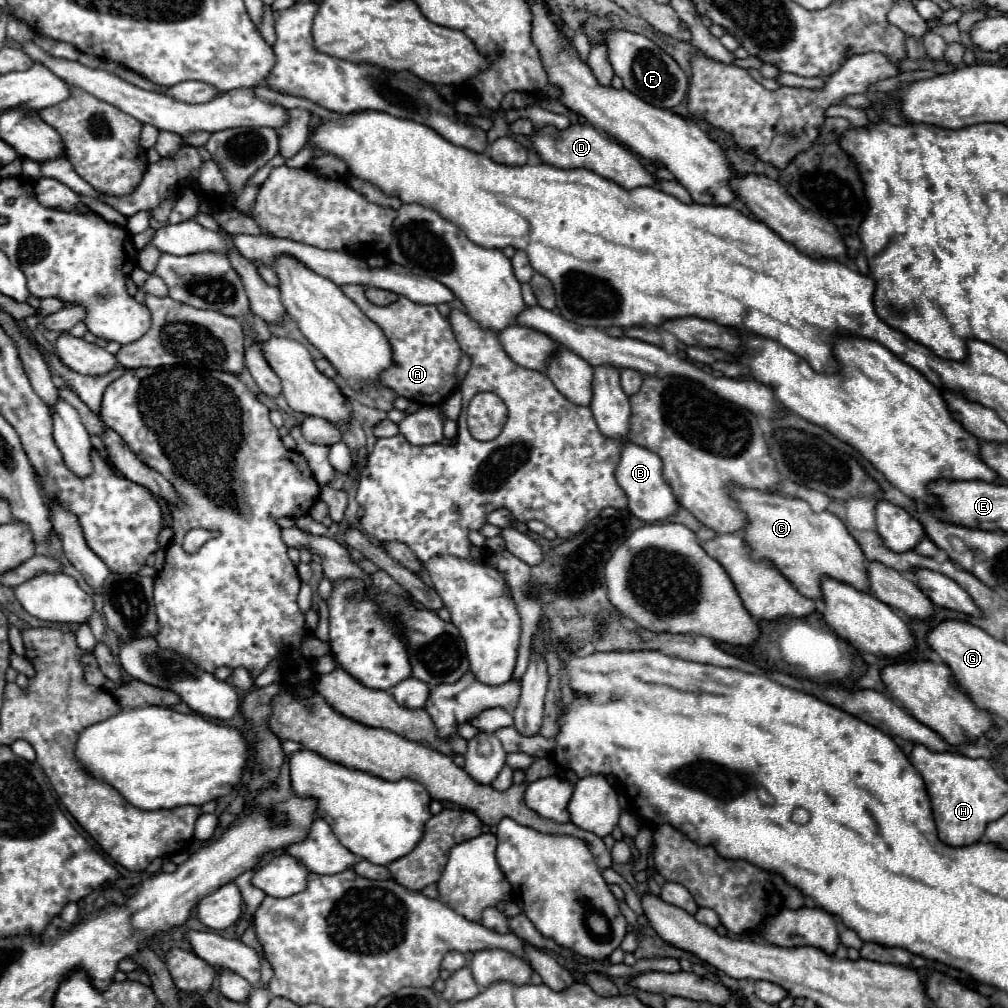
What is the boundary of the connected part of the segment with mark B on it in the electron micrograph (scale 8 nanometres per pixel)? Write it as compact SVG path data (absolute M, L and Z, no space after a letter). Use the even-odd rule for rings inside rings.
M625 444L621 450L621 462L617 466L617 482L629 498L629 512L643 522L659 522L673 516L679 510L679 502L671 492L671 484L663 480L663 462L655 452L641 448L637 444Z

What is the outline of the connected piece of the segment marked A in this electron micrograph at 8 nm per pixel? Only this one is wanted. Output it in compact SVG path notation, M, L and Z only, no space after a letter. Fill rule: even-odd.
M347 284L341 290L365 312L367 318L379 324L389 338L395 366L383 372L381 384L395 390L399 396L415 400L419 406L443 404L455 390L455 368L461 358L461 348L453 336L449 320L441 316L435 306L417 304L405 296L389 306L375 306L365 298L363 286Z

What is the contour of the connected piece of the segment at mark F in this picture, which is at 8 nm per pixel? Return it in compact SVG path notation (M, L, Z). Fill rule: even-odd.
M603 30L603 44L609 52L609 62L613 66L613 72L623 80L623 86L645 100L647 104L653 104L657 108L675 108L689 90L689 80L683 74L683 70L677 66L677 62L665 54L655 42L641 34L633 34L627 30Z

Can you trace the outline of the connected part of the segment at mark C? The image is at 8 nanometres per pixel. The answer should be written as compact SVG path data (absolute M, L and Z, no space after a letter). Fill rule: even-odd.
M731 488L731 492L747 514L743 536L753 548L753 558L769 558L803 596L819 602L819 580L823 580L823 576L847 580L847 584L855 584L855 588L869 592L867 558L863 556L857 540L847 532L835 514L827 510L817 514L805 500L783 494L765 494L759 490L739 488Z

